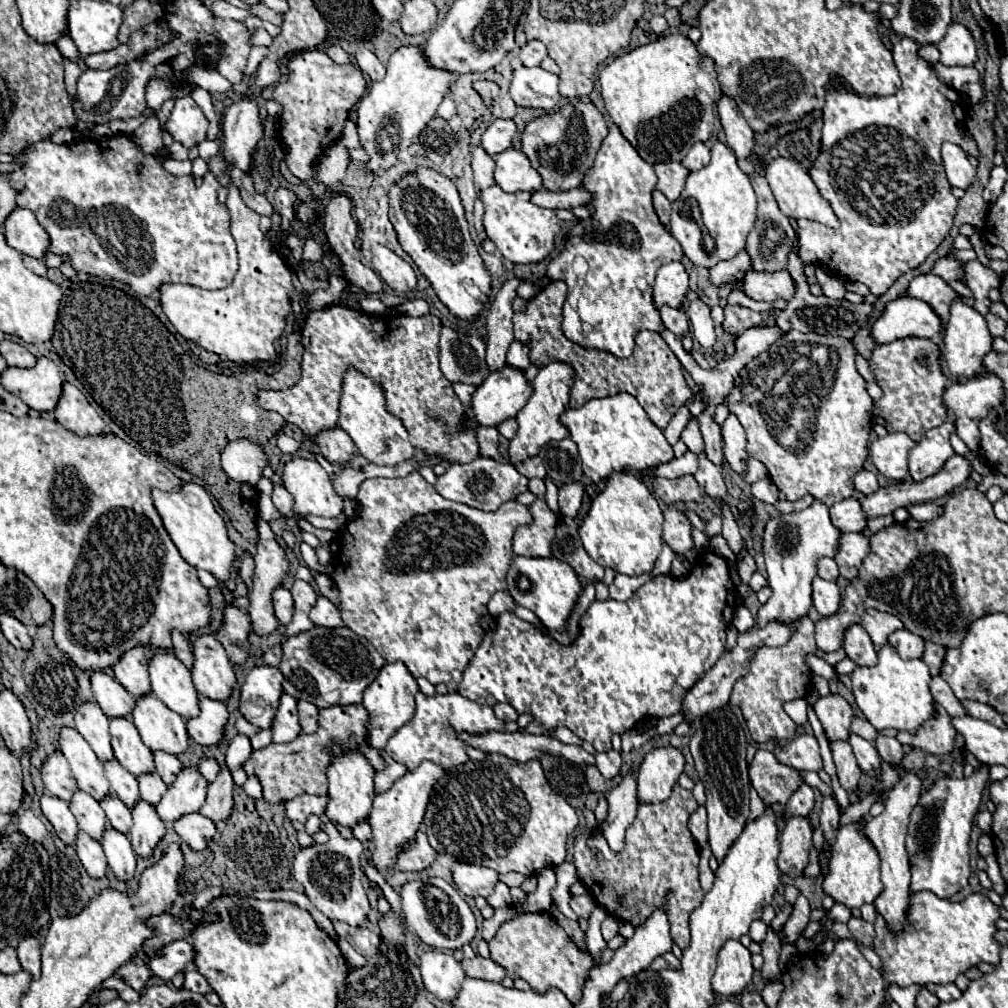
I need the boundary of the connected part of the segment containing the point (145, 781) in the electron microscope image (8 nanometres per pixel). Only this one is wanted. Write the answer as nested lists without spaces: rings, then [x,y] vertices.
[[[157,772],[153,774],[145,774],[145,778],[139,778],[139,790],[141,790],[141,798],[151,804],[157,806],[159,800],[163,798],[163,794],[167,792],[165,782],[161,782],[161,776]]]

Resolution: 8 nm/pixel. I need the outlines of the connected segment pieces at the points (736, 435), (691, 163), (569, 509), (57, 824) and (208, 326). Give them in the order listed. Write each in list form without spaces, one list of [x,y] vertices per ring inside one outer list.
[[[729,412],[729,418],[721,426],[723,430],[723,454],[729,466],[743,474],[747,470],[747,452],[745,452],[745,432],[735,418],[735,414]]]
[[[697,142],[697,144],[689,150],[689,154],[681,160],[681,164],[683,164],[689,172],[701,170],[703,166],[709,164],[709,148],[707,148],[703,142]]]
[[[571,480],[567,484],[559,486],[559,508],[563,516],[575,516],[579,506],[581,506],[581,496],[583,496],[583,480]]]
[[[45,794],[41,798],[41,810],[47,816],[47,820],[53,824],[57,836],[65,844],[75,846],[79,826],[77,826],[77,820],[75,820],[73,812],[69,810],[69,804],[67,802],[61,802],[59,798],[53,798],[51,794]]]
[[[229,186],[227,208],[231,212],[231,234],[239,252],[235,280],[221,290],[203,290],[191,284],[161,286],[161,306],[185,340],[197,342],[223,360],[237,364],[275,360],[275,340],[283,334],[291,314],[293,272],[259,230],[259,214],[243,202],[237,186]]]

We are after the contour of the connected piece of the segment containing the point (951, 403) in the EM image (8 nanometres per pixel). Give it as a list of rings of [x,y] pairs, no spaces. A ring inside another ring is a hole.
[[[984,375],[974,377],[971,379],[965,379],[963,382],[955,382],[951,384],[945,394],[943,394],[943,400],[947,404],[947,408],[953,412],[955,416],[955,426],[957,426],[957,436],[967,444],[967,448],[971,452],[975,452],[979,448],[979,422],[995,408],[1003,402],[1005,398],[1005,392],[1003,389],[1003,383],[1001,379],[994,375]]]

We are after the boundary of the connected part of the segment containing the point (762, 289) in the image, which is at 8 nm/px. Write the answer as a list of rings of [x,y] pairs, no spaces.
[[[787,270],[773,272],[773,274],[757,274],[747,272],[743,276],[743,288],[747,296],[761,300],[761,302],[775,302],[775,300],[791,300],[795,296],[795,282]]]

